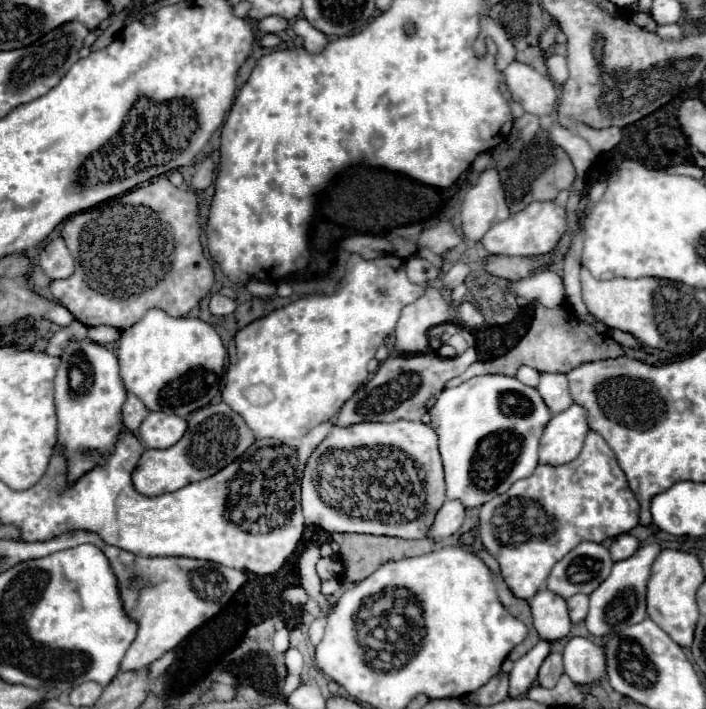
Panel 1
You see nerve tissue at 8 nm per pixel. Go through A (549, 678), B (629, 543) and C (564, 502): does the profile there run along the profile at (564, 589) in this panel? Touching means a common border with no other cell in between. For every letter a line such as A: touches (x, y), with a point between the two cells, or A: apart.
A: apart
B: touches (609, 553)
C: touches (568, 552)

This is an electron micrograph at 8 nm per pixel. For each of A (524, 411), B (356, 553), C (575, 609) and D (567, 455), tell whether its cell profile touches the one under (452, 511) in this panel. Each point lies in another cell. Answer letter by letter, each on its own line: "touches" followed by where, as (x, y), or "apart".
A: touches (458, 501)
B: touches (434, 540)
C: apart
D: apart

